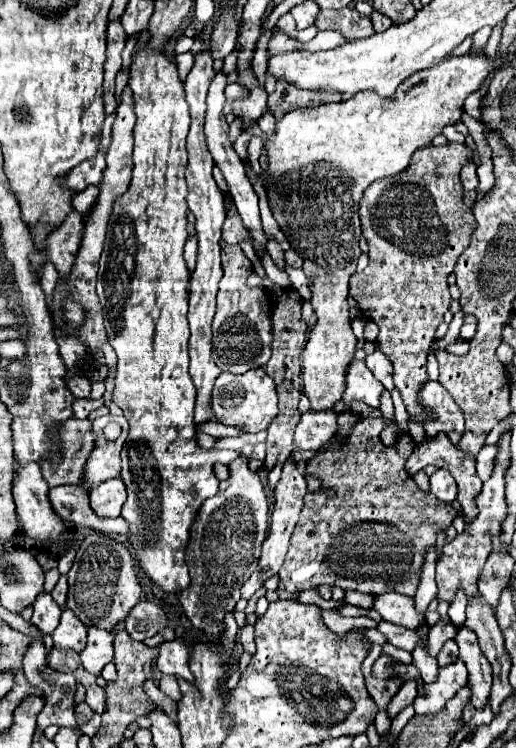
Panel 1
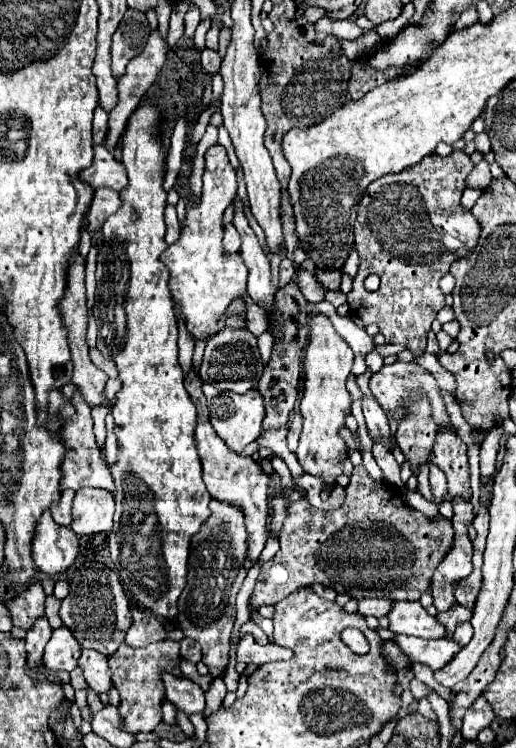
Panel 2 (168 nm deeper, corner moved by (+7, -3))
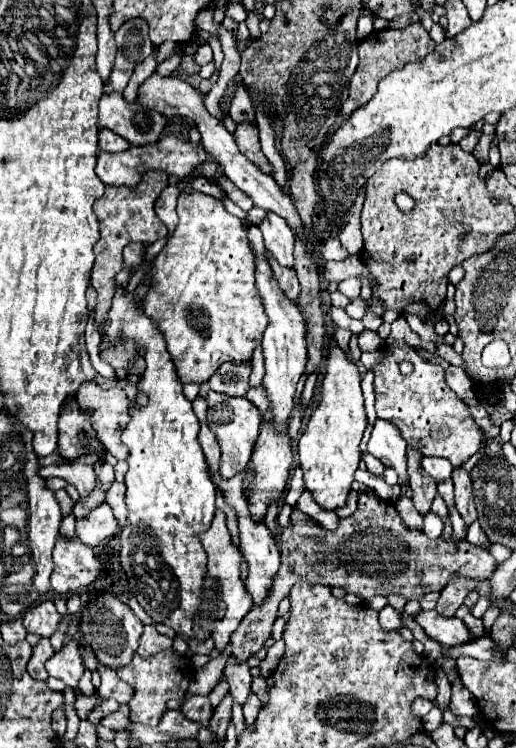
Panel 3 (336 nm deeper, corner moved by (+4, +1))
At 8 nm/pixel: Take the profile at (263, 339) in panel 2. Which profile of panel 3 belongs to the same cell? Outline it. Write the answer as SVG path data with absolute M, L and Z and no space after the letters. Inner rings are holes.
M264 387L250 389L250 391L246 393L246 399L248 399L250 403L254 403L254 405L258 407L258 411L260 411L260 413L268 413L268 411L270 411L270 401L268 401L268 397L266 397Z

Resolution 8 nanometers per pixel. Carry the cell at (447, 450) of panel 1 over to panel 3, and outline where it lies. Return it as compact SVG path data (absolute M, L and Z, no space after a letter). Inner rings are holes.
M452 575L450 583L440 593L436 611L440 611L440 615L444 615L444 617L452 617L456 613L456 609L464 603L466 595L472 589L476 589L476 581L464 579L464 577L458 577L458 575Z

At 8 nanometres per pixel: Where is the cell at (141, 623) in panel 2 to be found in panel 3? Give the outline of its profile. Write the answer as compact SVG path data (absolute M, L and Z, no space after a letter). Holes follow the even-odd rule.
M144 625L144 633L140 637L140 647L136 651L140 657L144 657L144 659L152 657L168 647L172 647L172 639L160 635L152 625Z

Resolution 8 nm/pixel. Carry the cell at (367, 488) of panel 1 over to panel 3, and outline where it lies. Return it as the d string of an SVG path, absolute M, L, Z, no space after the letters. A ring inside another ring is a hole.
M360 491L356 513L342 519L336 531L320 527L316 521L310 521L308 515L300 513L300 509L294 509L292 527L282 529L280 535L280 553L282 565L274 577L268 601L264 601L262 607L254 605L232 633L230 643L236 663L246 663L262 649L278 617L278 603L290 593L296 581L344 587L348 593L354 593L362 599L370 599L374 595L388 597L396 593L406 599L420 601L430 591L442 591L452 575L484 581L498 567L488 551L474 547L468 541L454 543L444 541L442 537L428 539L422 531L408 529L394 505L366 491Z

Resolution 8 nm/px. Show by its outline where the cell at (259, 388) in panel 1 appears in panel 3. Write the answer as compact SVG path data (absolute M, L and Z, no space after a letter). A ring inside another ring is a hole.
M208 395L208 427L216 435L216 441L220 445L220 477L230 479L236 473L244 471L252 447L260 433L260 411L246 399L246 397L228 397L228 395Z

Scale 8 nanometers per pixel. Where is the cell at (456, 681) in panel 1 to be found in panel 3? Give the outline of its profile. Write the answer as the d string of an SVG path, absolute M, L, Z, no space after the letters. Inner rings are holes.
M456 679L452 683L452 703L450 703L450 711L456 717L460 717L460 715L474 717L478 713L478 707L476 707L470 691L460 683L460 679Z

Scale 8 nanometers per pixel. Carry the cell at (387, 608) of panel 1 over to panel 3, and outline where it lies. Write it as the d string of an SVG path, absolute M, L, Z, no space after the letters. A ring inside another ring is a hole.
M422 611L416 617L416 623L426 631L428 637L446 647L456 647L460 643L468 643L468 639L476 639L458 617L448 619L436 611Z

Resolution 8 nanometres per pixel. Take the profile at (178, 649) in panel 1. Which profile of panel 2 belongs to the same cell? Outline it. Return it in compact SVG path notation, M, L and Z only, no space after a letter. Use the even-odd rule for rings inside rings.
M163 675L163 683L165 683L165 691L167 691L167 699L181 711L185 711L187 715L191 713L201 713L205 709L205 693L203 689L193 683L191 679L185 677L177 677L177 675Z

